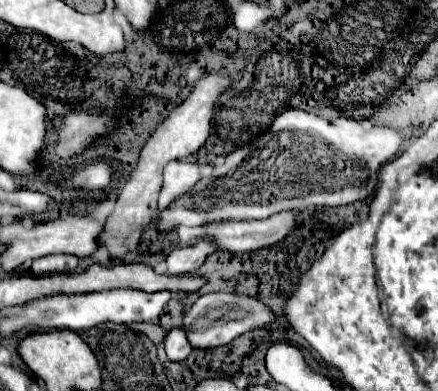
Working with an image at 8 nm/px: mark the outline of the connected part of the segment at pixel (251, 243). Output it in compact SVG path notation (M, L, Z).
M282 211L268 219L214 223L206 227L206 233L216 237L220 249L238 253L238 251L256 251L262 247L270 247L282 241L296 227L298 227L296 213Z

